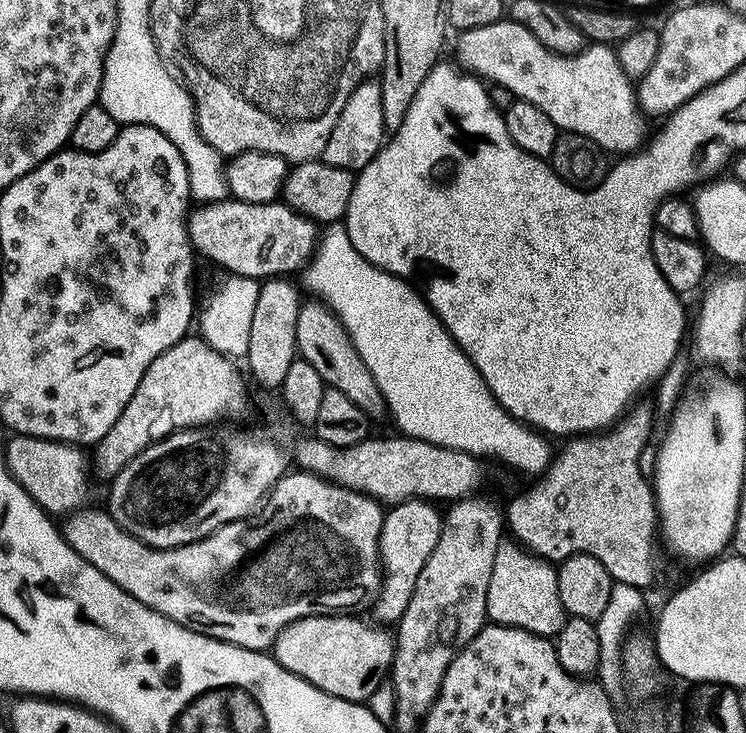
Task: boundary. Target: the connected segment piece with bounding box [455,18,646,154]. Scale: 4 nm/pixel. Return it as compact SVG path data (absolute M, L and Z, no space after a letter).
M511 18L460 32L458 38L455 59L461 69L485 82L506 86L517 100L534 102L550 114L557 128L582 134L594 141L597 149L620 152L616 154L631 154L645 143L646 117L636 103L636 88L618 66L609 45L589 43L578 54L559 56L546 50L526 26Z

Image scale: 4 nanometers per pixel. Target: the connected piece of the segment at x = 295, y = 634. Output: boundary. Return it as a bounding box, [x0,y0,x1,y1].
[270,614,394,702]

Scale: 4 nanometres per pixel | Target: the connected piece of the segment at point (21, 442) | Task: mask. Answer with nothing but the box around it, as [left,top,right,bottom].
[2,434,90,518]

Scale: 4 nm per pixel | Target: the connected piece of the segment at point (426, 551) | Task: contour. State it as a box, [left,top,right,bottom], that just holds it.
[370,500,442,625]

